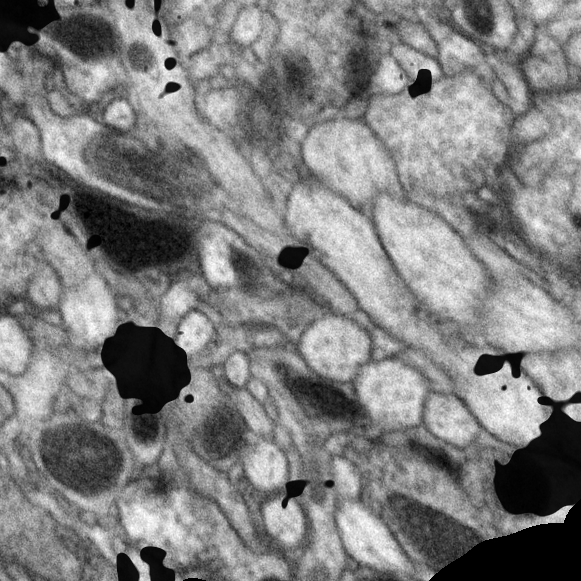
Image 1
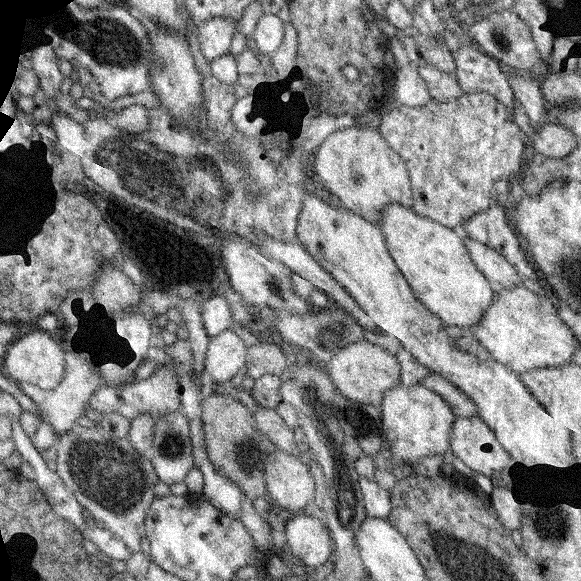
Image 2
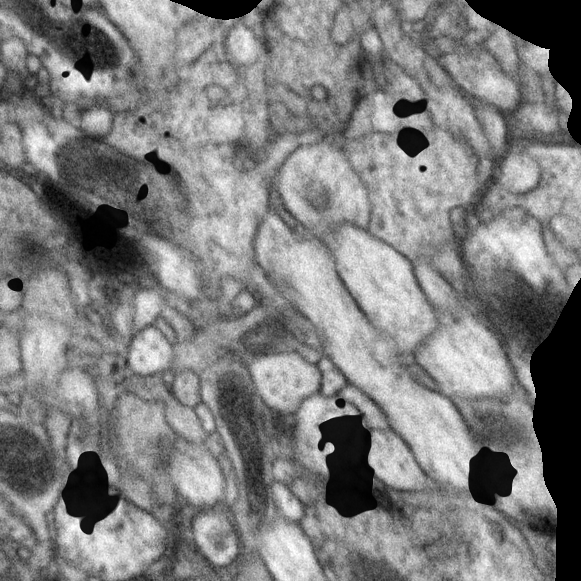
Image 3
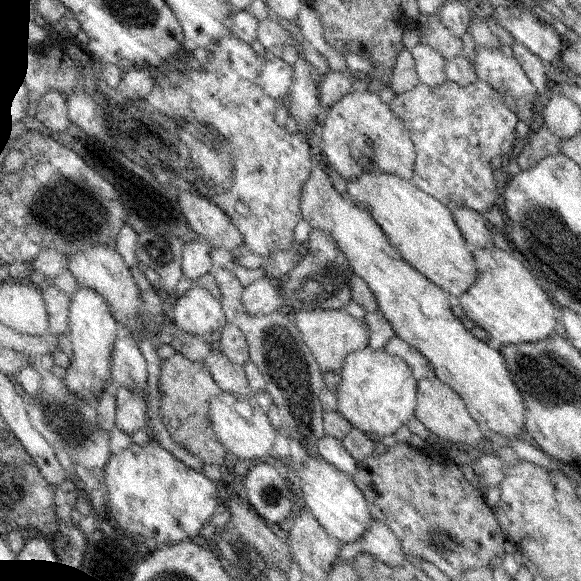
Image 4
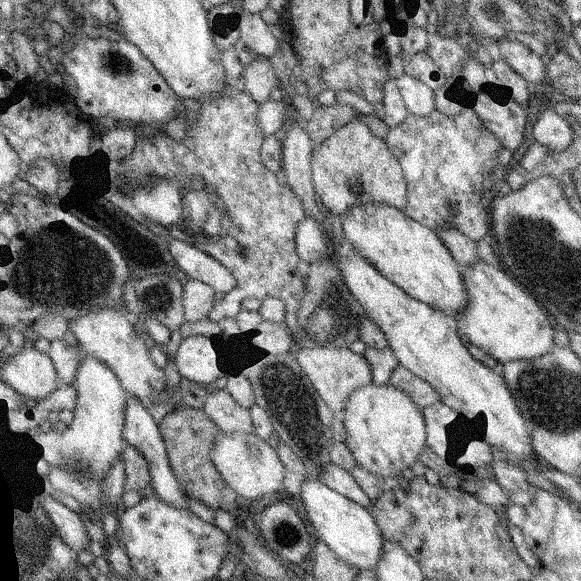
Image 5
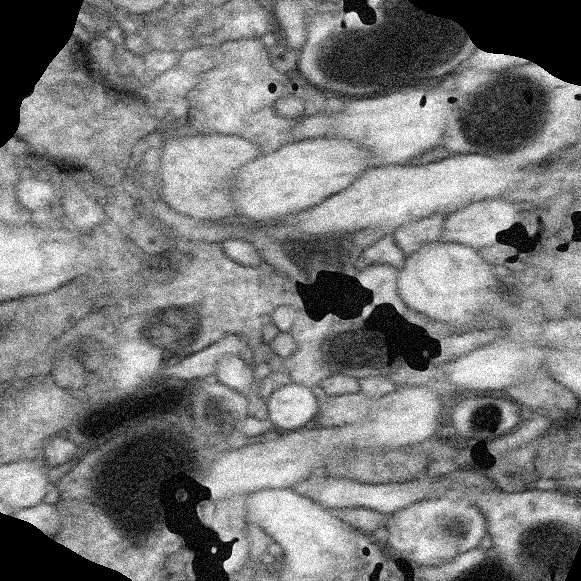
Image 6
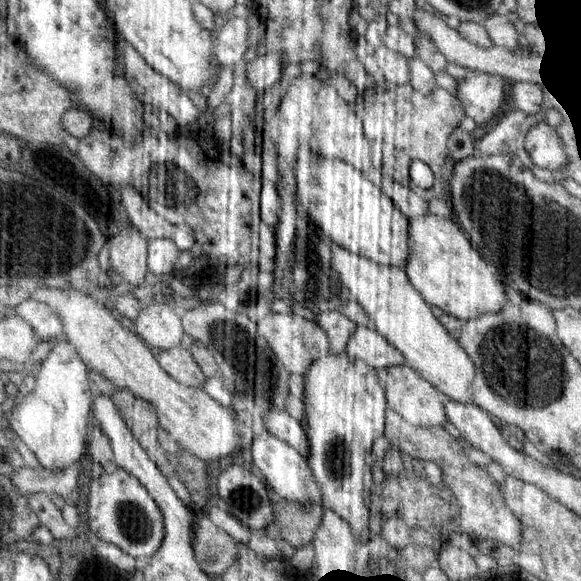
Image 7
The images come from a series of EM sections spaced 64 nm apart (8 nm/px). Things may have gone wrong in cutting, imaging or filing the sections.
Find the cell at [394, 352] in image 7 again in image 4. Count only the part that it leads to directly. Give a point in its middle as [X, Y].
[421, 367]

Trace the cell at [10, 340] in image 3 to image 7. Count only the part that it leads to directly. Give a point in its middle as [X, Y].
[47, 323]

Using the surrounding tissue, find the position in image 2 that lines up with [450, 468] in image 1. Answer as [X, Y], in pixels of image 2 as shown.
[477, 496]

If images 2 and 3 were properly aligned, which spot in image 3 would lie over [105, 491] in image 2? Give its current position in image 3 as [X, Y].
[16, 475]

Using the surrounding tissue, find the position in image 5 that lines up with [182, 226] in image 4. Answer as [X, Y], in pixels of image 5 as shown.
[178, 275]

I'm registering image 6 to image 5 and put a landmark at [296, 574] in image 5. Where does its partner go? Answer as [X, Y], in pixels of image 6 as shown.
[526, 428]

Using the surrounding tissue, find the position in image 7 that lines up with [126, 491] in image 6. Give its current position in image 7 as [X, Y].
[5, 225]

